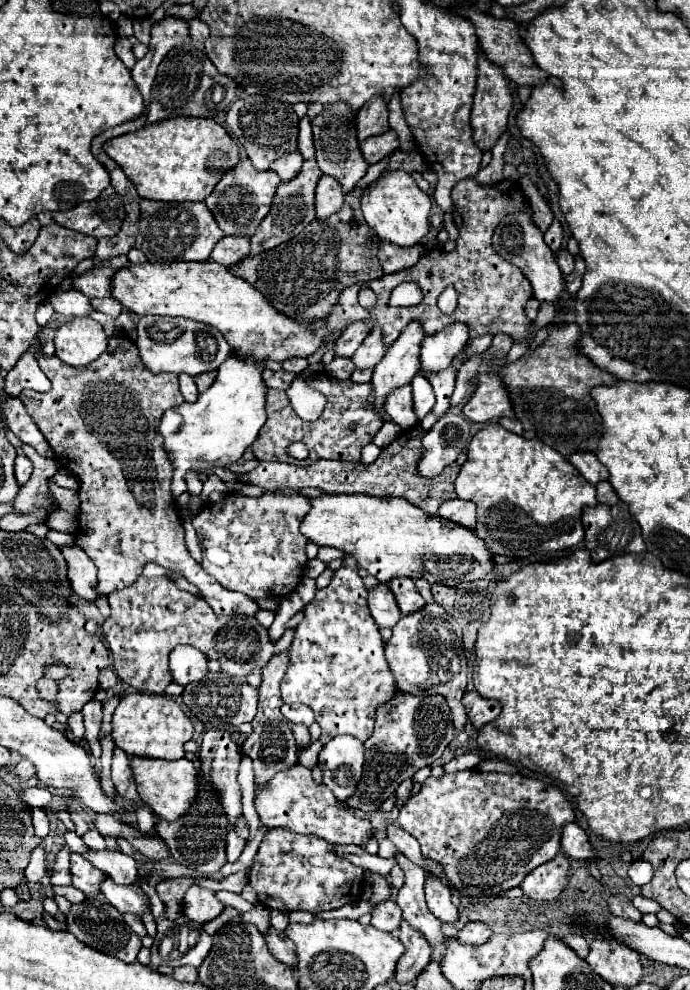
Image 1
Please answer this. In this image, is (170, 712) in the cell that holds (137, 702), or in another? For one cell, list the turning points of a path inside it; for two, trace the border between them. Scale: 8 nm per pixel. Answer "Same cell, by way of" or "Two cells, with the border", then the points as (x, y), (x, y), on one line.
Same cell, by way of (157, 701)

